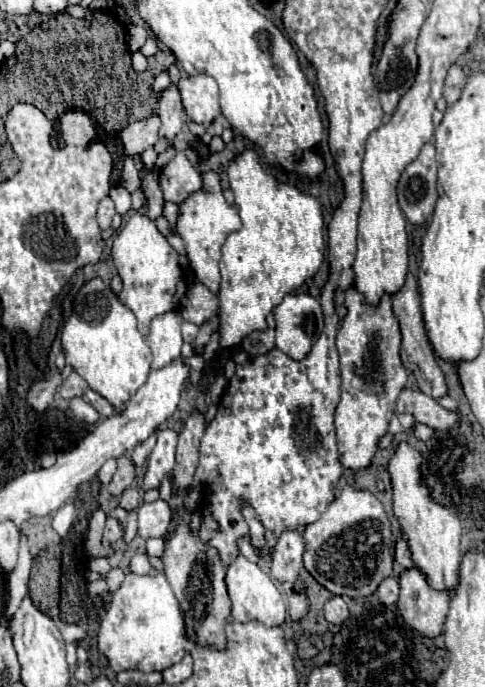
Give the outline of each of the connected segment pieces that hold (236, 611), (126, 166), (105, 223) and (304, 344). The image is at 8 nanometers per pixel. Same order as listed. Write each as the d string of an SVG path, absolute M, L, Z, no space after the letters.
M238 556L226 570L226 586L232 600L232 618L236 622L250 622L260 620L264 626L278 626L286 620L286 606L282 600L282 594L274 586L272 578L266 570L258 568L258 564L246 560L244 556Z
M125 157L120 178L120 185L127 189L130 193L133 193L141 188L141 180L131 157Z
M106 196L106 198L100 202L100 206L98 206L98 224L100 224L102 230L110 228L110 222L112 222L112 216L114 216L114 214L116 214L114 202Z
M288 294L274 308L276 348L292 360L302 360L320 334L320 302L310 294Z

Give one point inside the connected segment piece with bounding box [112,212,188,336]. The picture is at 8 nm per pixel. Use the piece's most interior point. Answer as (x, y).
(153, 283)

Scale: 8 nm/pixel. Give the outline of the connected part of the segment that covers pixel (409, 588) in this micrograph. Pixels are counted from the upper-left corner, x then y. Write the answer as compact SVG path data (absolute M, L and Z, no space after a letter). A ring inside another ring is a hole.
M420 568L400 574L400 598L396 602L404 622L424 638L436 638L444 632L450 590L434 590Z

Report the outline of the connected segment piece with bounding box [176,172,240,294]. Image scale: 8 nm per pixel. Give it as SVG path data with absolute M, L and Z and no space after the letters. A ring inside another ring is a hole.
M206 172L204 174L206 190L202 194L192 194L186 202L180 204L180 218L176 222L176 232L184 240L186 254L190 260L190 268L194 270L196 278L214 294L218 294L218 284L220 284L220 272L218 272L218 262L220 262L220 250L228 234L240 230L240 216L236 208L228 206L222 188L220 188L220 178L216 172Z

